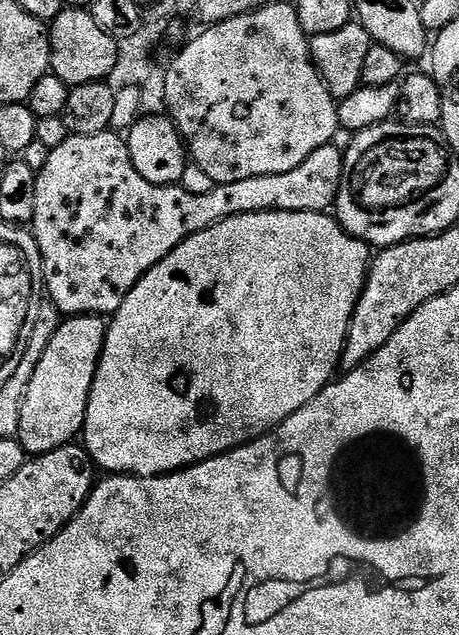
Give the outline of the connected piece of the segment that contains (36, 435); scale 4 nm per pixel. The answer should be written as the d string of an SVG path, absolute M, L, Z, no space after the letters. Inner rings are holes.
M82 314L66 317L55 332L55 336L51 336L51 344L47 344L47 352L43 352L43 360L39 360L21 401L16 439L24 448L26 455L36 456L63 448L76 439L73 438L76 434L78 437L84 431L89 393L97 371L97 362L101 359L106 329L107 322L104 317Z

